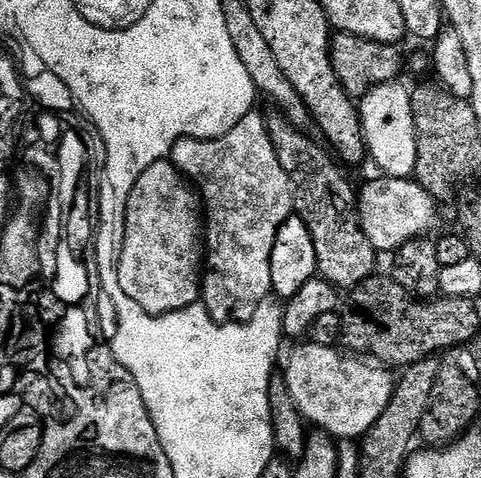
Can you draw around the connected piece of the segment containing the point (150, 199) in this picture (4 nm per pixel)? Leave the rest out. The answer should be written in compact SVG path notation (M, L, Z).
M171 159L154 162L154 166L150 166L150 170L146 170L146 174L138 178L128 199L118 287L152 316L180 311L197 303L201 299L202 273L206 268L205 227L206 216L202 211L201 197L188 177Z

